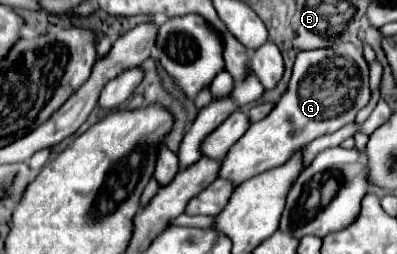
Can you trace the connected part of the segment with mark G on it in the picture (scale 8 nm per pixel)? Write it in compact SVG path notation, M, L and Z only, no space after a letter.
M343 43L329 49L301 51L287 93L265 119L253 123L229 149L221 161L219 177L239 185L263 171L283 165L297 149L309 145L313 139L353 123L355 115L369 103L369 97L369 67L355 45Z

